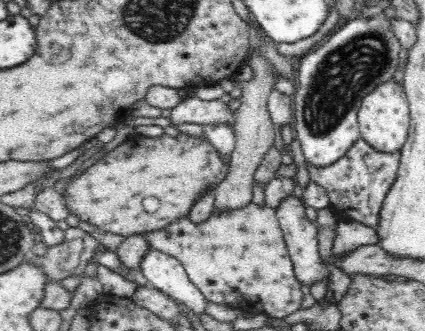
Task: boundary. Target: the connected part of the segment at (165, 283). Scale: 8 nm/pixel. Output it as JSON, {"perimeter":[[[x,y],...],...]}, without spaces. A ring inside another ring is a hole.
{"perimeter":[[[150,248],[144,254],[138,270],[149,280],[150,286],[154,289],[180,300],[198,315],[204,313],[208,299],[190,281],[182,263],[173,256]]]}

